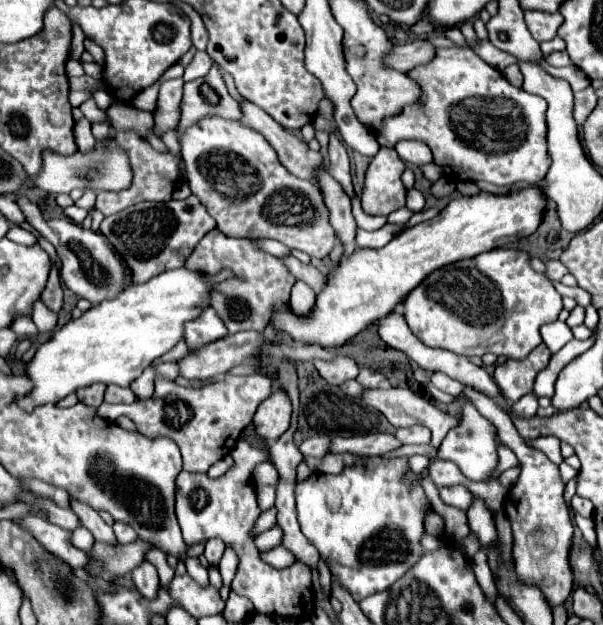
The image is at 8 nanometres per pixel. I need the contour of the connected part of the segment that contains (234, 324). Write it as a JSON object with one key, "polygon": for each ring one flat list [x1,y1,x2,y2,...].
{"polygon":[[217,228,207,232,193,254,187,258,185,266,199,268,201,272,219,272,219,268,231,268,235,272,235,280,227,280,227,284,219,284,215,288,215,296,211,296,211,306,219,312,221,320,229,328,231,334,243,330,263,332,273,314,277,310,285,310,289,304,289,292,293,288,293,274,285,268,283,260,267,254,249,238,229,238,223,236]]}

